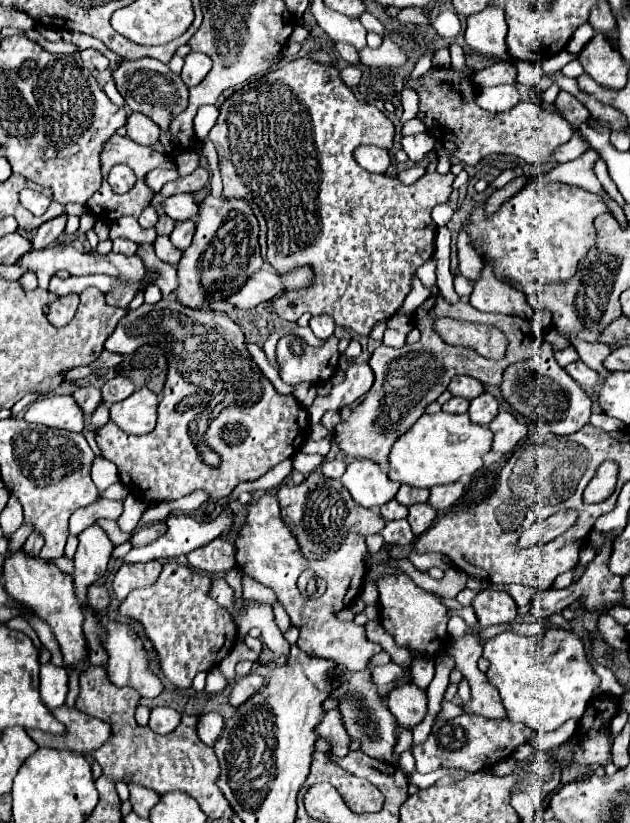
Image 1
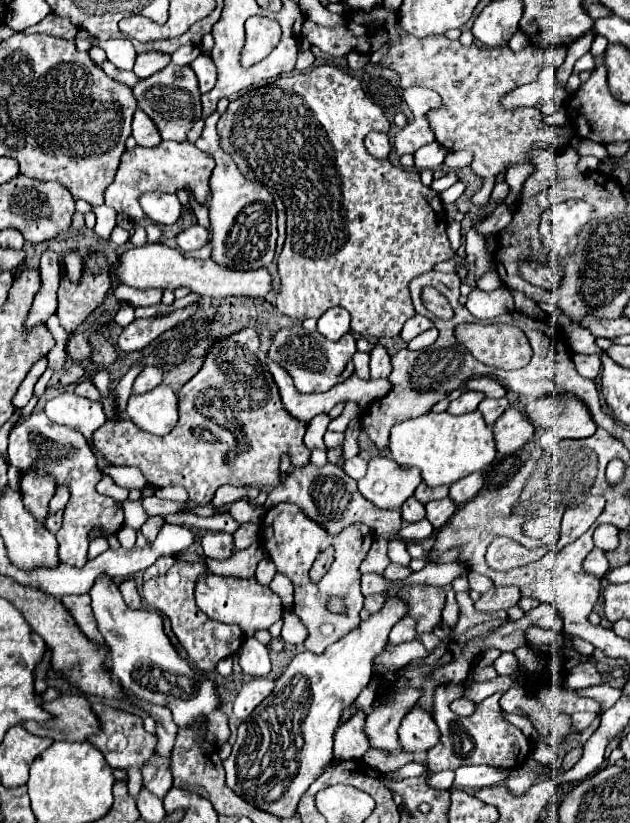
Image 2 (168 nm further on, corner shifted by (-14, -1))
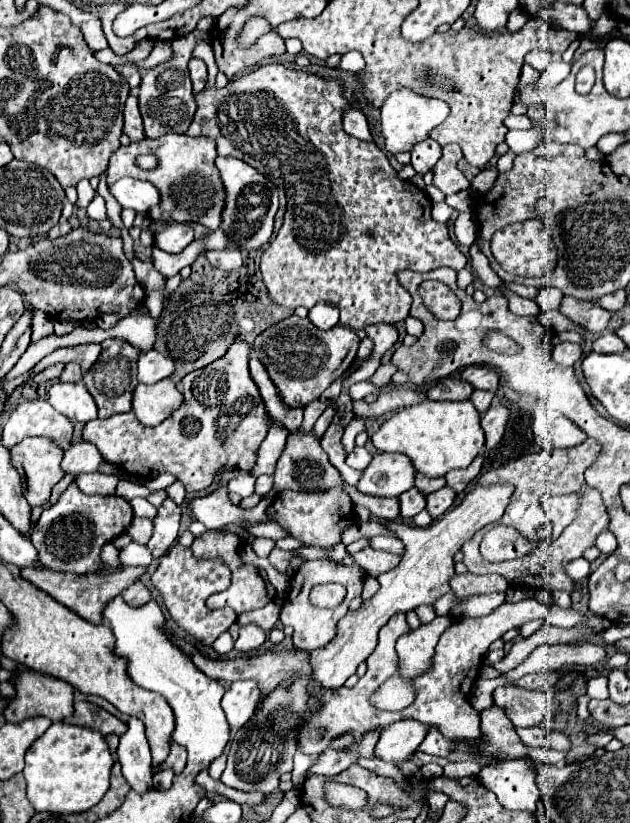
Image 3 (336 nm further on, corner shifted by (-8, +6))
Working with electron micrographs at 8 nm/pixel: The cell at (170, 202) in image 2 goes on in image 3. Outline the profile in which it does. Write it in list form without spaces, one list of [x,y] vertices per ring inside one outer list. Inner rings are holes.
[[[123,178],[109,186],[111,196],[123,206],[135,212],[147,212],[151,206],[159,204],[159,192],[155,186],[135,178]]]

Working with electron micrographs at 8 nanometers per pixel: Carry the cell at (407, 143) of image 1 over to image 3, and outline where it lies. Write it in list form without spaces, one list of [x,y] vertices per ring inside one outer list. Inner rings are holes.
[[[427,138],[427,140],[423,140],[421,144],[417,144],[413,148],[413,152],[411,152],[411,166],[415,168],[415,172],[427,174],[435,166],[439,156],[441,156],[441,146],[435,140]]]

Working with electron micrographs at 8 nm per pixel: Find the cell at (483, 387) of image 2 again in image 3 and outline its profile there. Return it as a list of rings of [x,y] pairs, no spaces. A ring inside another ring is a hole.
[[[469,366],[461,372],[461,378],[467,380],[473,388],[481,390],[497,390],[499,386],[499,374],[487,366]]]

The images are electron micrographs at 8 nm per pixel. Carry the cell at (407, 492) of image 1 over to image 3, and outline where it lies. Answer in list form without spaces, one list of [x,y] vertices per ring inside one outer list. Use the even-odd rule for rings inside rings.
[[[417,474],[417,476],[415,476],[415,486],[421,488],[421,492],[427,496],[427,494],[443,488],[443,486],[445,486],[445,478],[443,478],[443,476],[441,476],[441,478],[429,478],[429,476],[425,476],[425,474]]]

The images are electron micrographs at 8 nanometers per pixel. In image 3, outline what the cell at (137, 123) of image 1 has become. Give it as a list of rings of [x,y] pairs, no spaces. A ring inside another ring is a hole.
[[[137,88],[129,92],[129,98],[125,102],[123,110],[123,132],[131,138],[131,142],[137,142],[145,138],[143,134],[143,120],[139,114],[139,102],[137,102]]]

